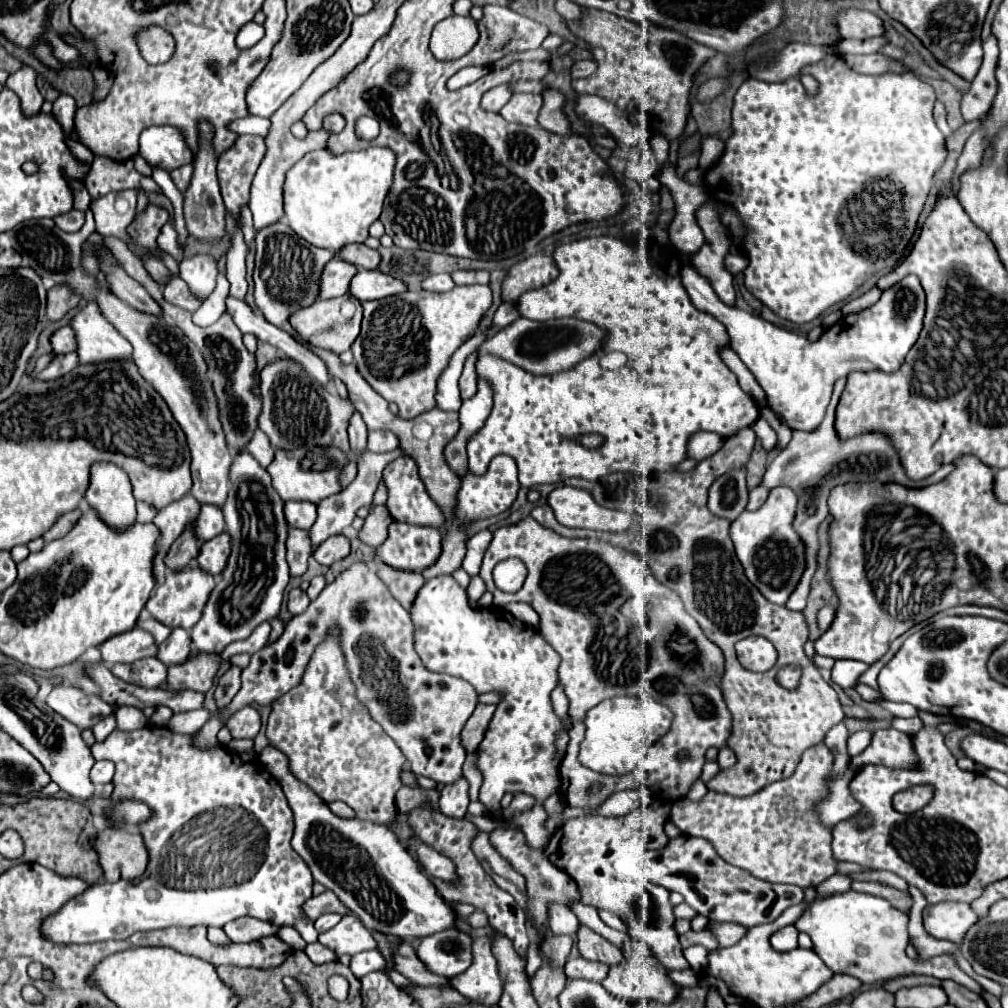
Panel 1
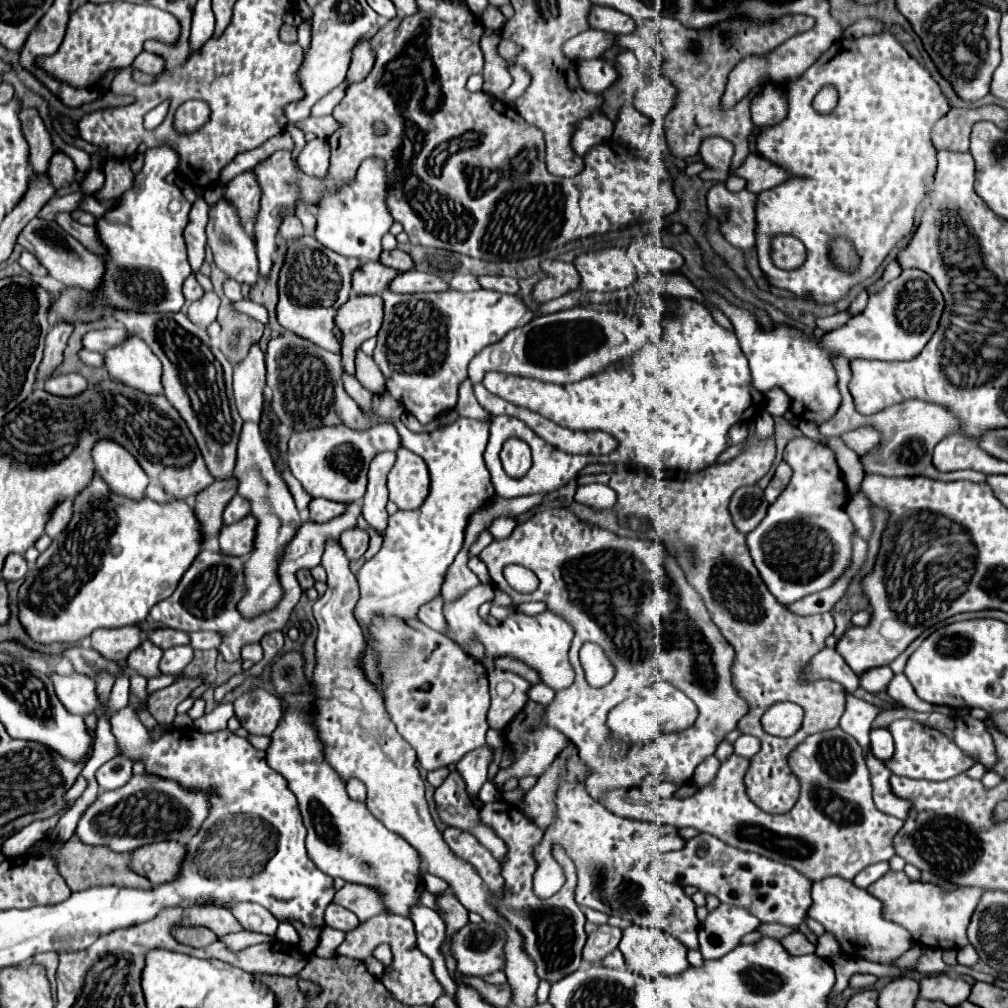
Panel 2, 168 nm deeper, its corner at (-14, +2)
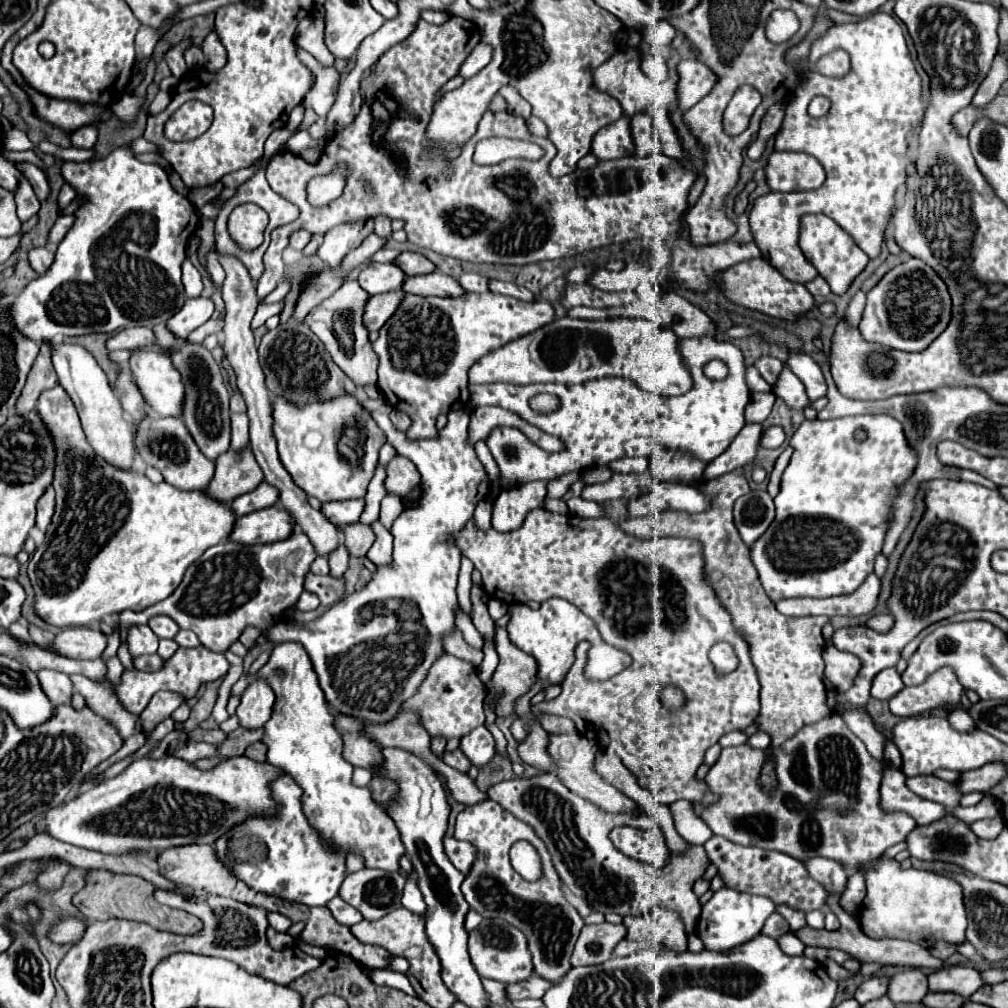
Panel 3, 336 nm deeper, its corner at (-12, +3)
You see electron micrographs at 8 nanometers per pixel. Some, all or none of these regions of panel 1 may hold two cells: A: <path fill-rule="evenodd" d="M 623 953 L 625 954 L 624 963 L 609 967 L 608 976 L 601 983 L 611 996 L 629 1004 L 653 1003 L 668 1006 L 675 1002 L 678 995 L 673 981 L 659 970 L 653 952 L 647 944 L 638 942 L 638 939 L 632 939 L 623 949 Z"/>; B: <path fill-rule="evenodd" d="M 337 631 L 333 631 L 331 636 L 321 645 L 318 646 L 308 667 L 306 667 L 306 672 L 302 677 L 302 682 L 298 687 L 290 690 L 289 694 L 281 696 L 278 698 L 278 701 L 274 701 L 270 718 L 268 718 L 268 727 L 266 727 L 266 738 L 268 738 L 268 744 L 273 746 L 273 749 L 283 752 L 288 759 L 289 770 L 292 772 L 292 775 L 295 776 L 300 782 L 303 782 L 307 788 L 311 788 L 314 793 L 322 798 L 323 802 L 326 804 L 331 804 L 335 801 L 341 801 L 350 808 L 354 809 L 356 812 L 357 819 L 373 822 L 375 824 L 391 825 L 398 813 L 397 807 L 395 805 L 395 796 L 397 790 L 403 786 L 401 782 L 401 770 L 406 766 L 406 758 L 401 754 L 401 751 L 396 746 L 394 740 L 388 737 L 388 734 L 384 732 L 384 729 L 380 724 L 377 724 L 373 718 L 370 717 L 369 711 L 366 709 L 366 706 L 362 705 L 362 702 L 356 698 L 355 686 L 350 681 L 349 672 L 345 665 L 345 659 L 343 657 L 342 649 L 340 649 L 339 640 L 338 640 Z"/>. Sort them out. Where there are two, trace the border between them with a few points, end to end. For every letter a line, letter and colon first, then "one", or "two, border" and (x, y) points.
A: one
B: one

